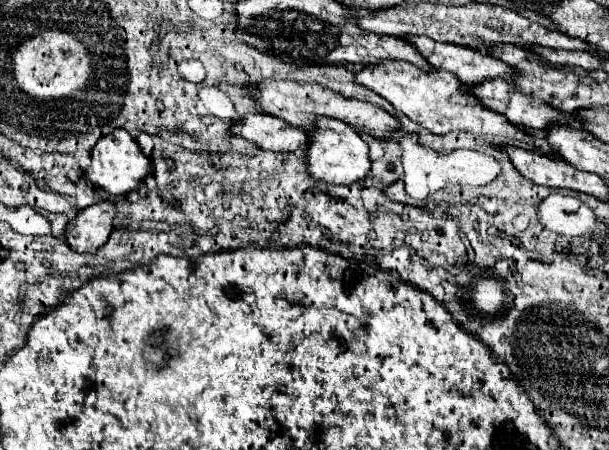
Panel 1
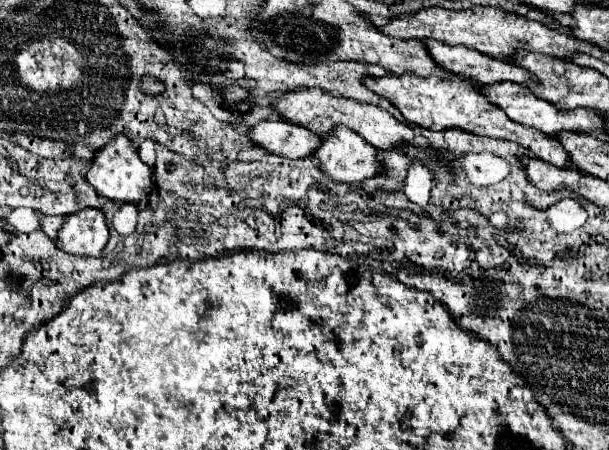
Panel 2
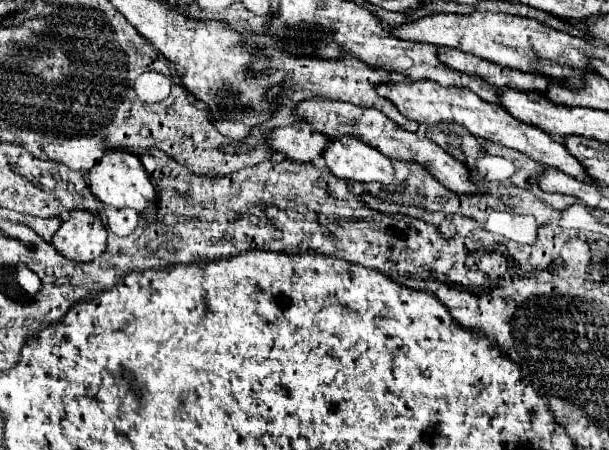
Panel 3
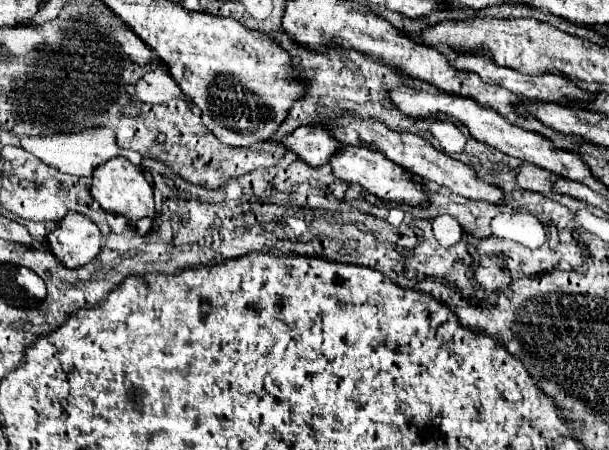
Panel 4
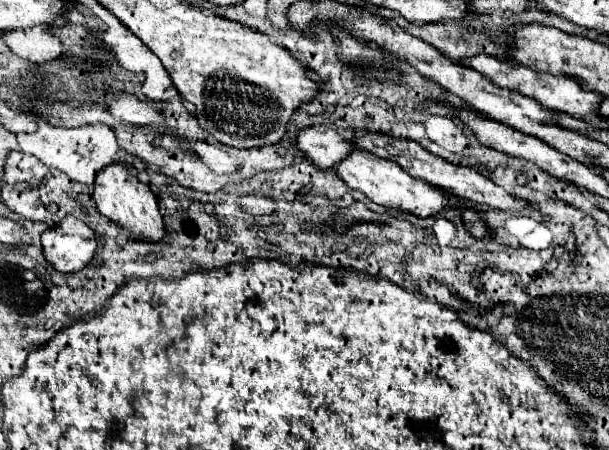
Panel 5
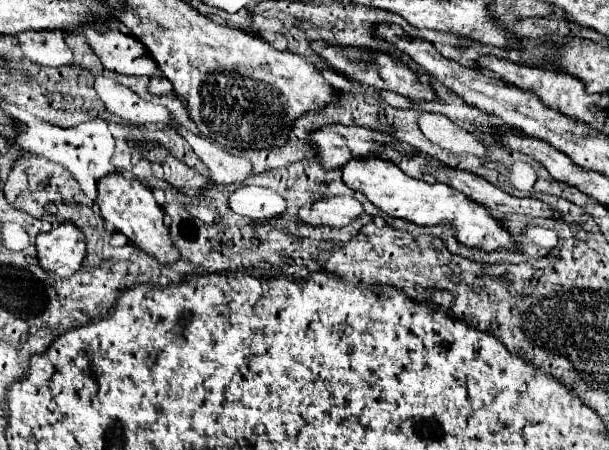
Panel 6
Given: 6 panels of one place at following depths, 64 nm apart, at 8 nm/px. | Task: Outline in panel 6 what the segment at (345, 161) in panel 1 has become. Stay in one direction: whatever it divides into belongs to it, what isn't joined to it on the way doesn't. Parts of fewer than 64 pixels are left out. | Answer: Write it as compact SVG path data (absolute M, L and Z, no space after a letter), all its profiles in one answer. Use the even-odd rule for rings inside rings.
M368 156L368 158L352 158L342 166L342 180L348 188L362 192L374 206L384 210L390 216L410 220L414 224L422 226L432 226L438 222L454 222L458 232L456 238L458 242L466 246L476 246L486 252L496 250L496 248L510 248L512 238L508 232L498 224L496 218L492 218L484 206L464 198L460 192L452 190L446 184L428 184L424 180L410 178L404 174L394 162Z

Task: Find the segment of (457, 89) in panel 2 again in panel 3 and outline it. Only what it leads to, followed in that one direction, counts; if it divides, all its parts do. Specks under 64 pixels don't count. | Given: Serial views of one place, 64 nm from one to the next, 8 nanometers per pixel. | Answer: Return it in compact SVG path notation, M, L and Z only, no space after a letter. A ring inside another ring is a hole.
M404 80L404 82L386 82L386 84L376 84L374 86L378 96L384 96L390 100L408 120L414 120L424 126L440 126L446 122L454 122L464 126L472 136L476 138L486 138L492 142L500 142L508 148L516 148L530 156L532 160L540 164L548 164L554 168L564 170L570 176L576 176L578 180L590 180L590 176L584 172L580 162L564 148L562 142L556 142L550 138L546 132L540 132L540 128L532 128L528 124L520 124L504 112L498 104L490 104L476 96L470 88L458 88L458 86L440 86L434 80Z

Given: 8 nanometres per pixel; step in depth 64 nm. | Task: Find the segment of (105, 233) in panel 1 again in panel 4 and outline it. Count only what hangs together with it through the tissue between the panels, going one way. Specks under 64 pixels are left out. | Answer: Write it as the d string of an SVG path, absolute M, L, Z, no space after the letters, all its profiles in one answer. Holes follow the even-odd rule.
M68 212L58 222L58 228L48 234L52 254L56 254L68 268L88 264L100 254L102 232L100 228L80 212Z

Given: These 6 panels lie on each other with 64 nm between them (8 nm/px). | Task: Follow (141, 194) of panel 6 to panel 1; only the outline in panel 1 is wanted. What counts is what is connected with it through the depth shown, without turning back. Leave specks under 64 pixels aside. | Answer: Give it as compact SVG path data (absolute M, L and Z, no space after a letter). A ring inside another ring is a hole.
M118 128L96 142L96 146L92 148L92 164L86 170L86 178L112 196L128 194L130 190L138 188L148 174L150 174L150 158L142 152L138 142L124 128Z

